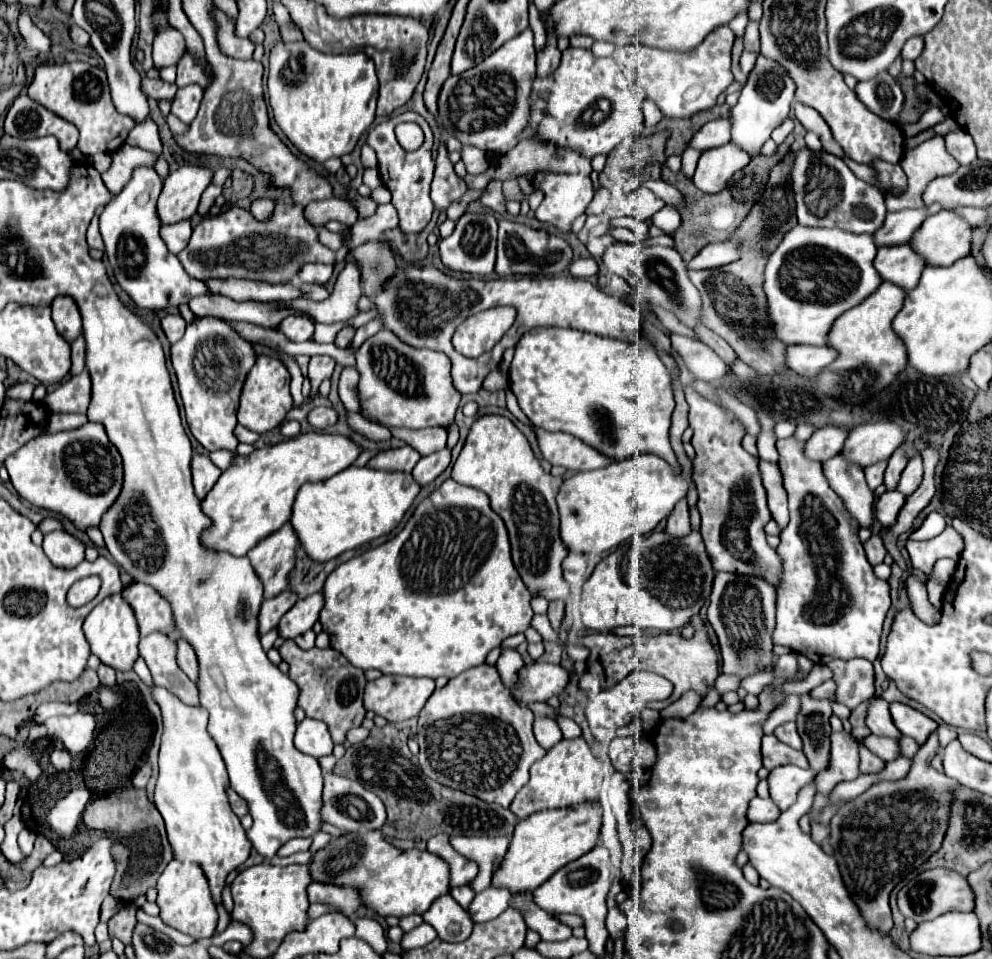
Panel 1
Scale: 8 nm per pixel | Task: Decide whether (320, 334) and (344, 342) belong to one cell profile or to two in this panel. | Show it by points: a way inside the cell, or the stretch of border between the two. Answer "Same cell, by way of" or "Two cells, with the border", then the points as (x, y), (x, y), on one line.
Two cells, with the border (334, 343), (337, 336), (337, 331), (342, 330), (345, 323)

